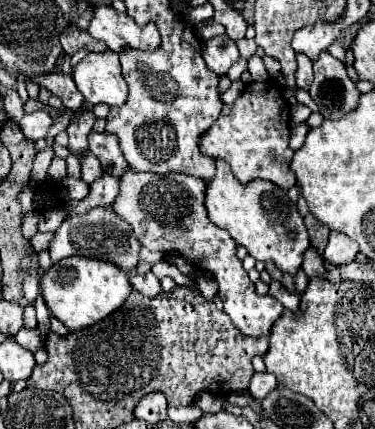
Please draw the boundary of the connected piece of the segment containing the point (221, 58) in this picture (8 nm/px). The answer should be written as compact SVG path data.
M220 35L202 43L202 57L216 75L226 75L226 71L240 59L236 43L230 37Z

